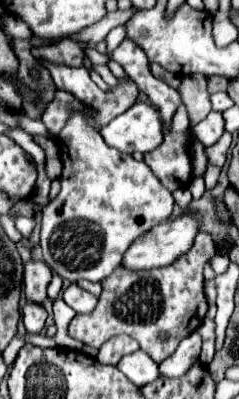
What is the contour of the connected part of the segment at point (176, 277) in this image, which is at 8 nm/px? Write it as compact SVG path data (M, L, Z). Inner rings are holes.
M200 232L194 246L180 256L174 264L144 272L128 272L126 268L116 268L112 276L102 282L102 294L96 308L90 314L74 316L70 322L70 336L92 346L100 348L108 338L116 334L128 334L138 340L140 348L154 360L166 360L182 338L192 334L204 320L208 302L204 296L204 264L216 254L216 246L210 234ZM166 332L168 342L160 342L158 334Z

